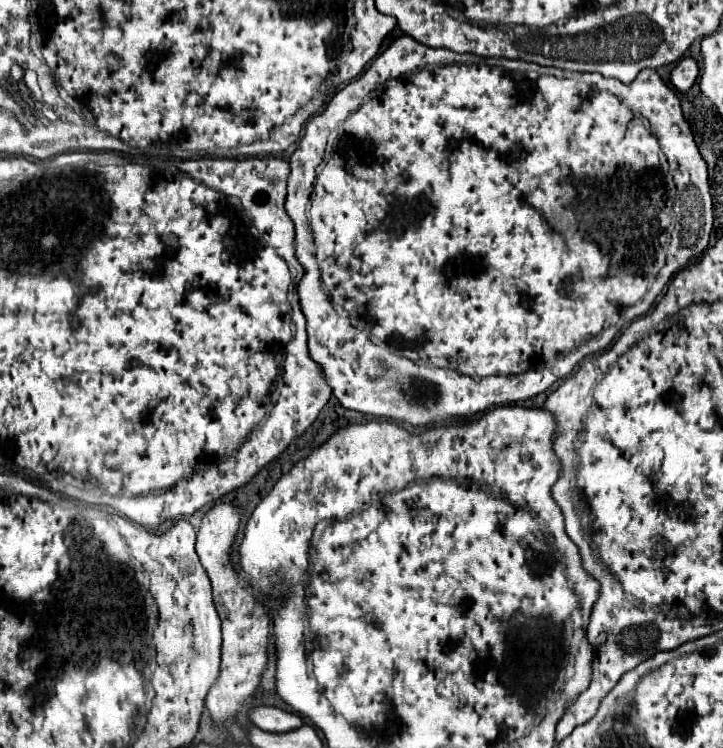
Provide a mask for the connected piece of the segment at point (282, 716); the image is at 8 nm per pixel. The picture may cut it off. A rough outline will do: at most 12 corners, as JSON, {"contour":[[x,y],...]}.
{"contour":[[257,706],[249,718],[265,732],[291,732],[301,716],[273,706]]}

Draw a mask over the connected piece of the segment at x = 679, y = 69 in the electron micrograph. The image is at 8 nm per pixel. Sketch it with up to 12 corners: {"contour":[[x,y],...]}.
{"contour":[[683,58],[671,72],[671,84],[687,92],[699,76],[697,62]]}

